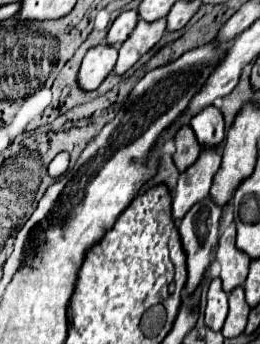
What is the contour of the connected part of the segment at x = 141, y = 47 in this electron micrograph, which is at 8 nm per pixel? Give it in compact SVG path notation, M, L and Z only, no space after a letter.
M165 19L153 23L139 21L129 39L119 47L119 59L115 63L113 73L115 75L127 73L139 61L141 55L153 49L153 45L163 37L163 33L165 33Z

